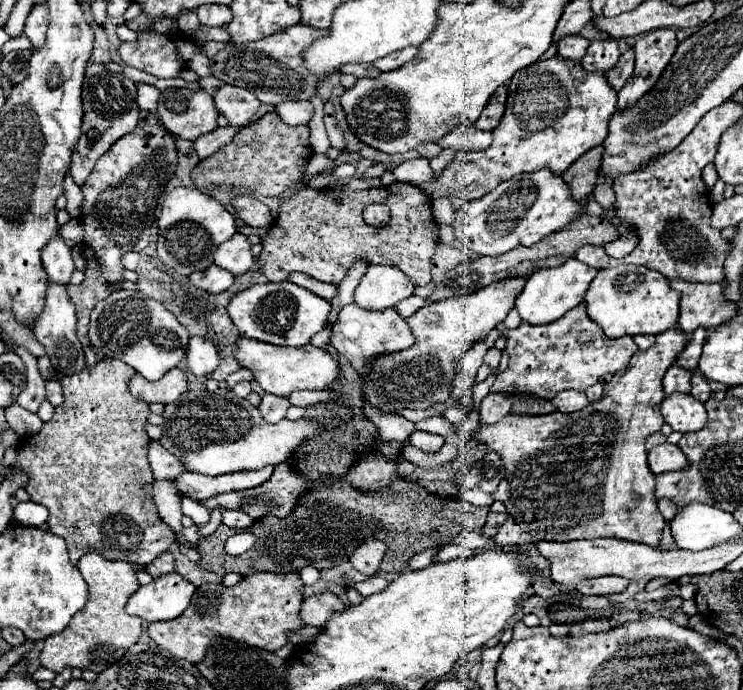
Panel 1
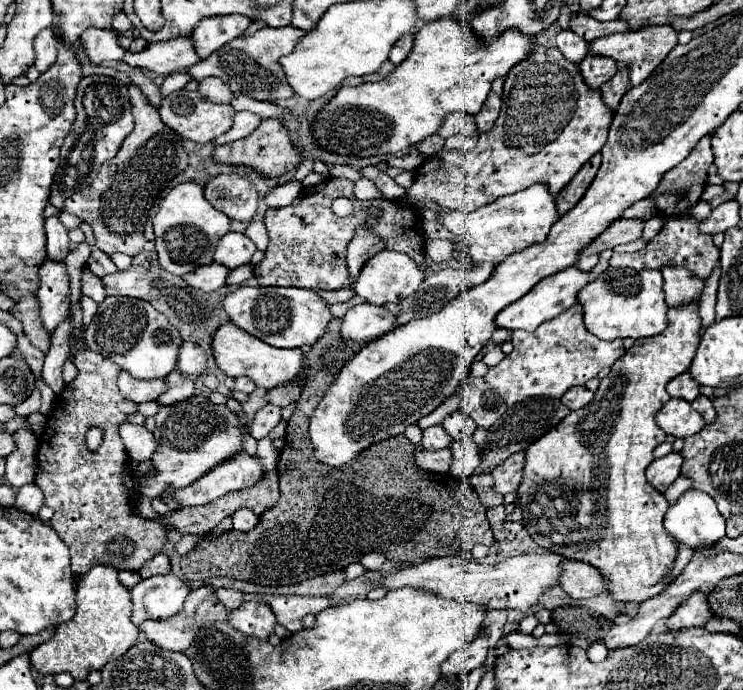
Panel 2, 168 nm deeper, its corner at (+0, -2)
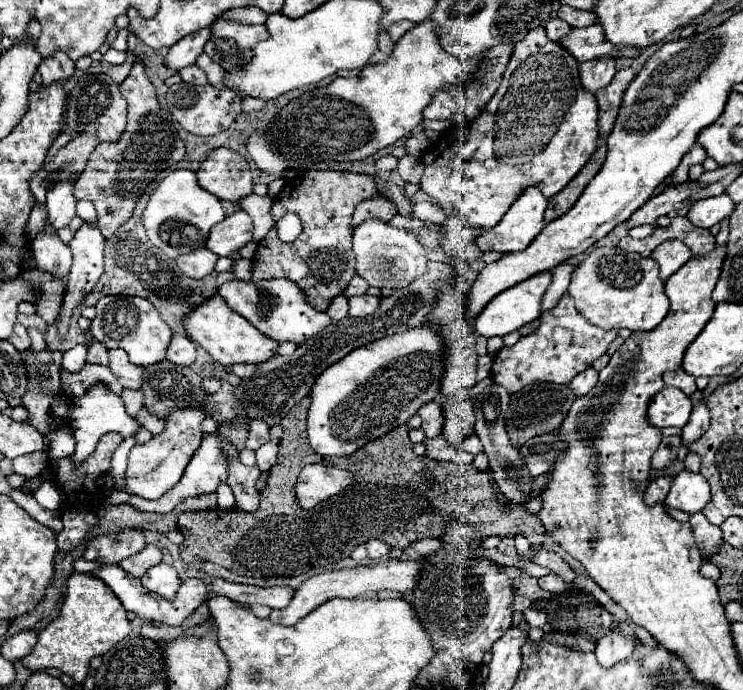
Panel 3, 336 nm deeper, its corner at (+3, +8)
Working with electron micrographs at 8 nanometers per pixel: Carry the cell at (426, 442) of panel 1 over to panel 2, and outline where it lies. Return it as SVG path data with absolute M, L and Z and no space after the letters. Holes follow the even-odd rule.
M435 425L431 429L423 429L423 439L421 439L421 445L429 451L437 451L437 449L447 449L451 445L451 437L449 433L441 427L441 425Z

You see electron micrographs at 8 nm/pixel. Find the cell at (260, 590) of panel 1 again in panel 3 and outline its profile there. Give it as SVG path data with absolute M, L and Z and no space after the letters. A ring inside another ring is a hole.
M100 565L98 569L92 571L94 577L98 577L100 581L104 581L112 591L114 595L122 601L122 605L126 607L126 611L132 611L136 615L140 615L142 619L146 621L162 621L162 623L168 623L168 625L182 625L182 621L194 613L194 609L202 603L206 603L206 595L208 595L208 587L200 581L200 579L186 579L182 581L176 597L172 601L156 595L156 593L150 593L148 589L144 589L144 585L140 583L140 579L132 577L130 573L126 573L120 565Z

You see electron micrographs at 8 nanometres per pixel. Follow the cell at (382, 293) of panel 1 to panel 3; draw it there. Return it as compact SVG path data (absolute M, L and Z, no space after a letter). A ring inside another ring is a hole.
M366 219L354 229L354 253L356 273L364 277L372 287L398 289L410 285L426 271L426 249L414 233L392 227L380 219Z

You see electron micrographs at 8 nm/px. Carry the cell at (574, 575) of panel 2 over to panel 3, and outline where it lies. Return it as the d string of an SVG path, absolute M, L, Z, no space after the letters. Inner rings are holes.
M540 549L540 551L532 557L532 561L534 561L534 563L538 563L538 565L542 565L542 567L550 567L550 569L552 569L552 573L560 575L560 577L562 577L562 579L566 579L568 583L572 583L572 581L574 581L574 577L576 577L574 569L570 569L570 565L566 565L566 561L564 561L558 553L554 553L554 551Z

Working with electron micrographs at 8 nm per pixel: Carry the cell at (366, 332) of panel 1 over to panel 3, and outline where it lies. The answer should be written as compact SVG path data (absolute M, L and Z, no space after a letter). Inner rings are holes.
M360 295L360 297L350 297L348 305L350 305L350 311L348 311L350 317L368 317L378 309L380 299L372 295Z

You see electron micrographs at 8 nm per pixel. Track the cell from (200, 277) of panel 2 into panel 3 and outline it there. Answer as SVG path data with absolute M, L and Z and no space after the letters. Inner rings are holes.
M206 247L194 249L194 251L186 253L186 255L176 257L178 269L184 275L192 277L192 279L200 279L200 277L206 277L208 273L212 273L216 261L218 261L218 257L210 249L206 249Z

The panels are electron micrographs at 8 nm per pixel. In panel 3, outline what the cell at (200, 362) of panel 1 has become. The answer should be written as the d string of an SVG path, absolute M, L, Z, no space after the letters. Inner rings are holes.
M174 335L166 351L166 359L174 365L188 367L196 361L196 343L186 335Z

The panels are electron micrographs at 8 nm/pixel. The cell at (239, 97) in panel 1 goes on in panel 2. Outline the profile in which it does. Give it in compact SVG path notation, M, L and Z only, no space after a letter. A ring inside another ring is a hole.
M207 77L199 81L199 93L213 103L231 103L233 99L233 91L219 77Z

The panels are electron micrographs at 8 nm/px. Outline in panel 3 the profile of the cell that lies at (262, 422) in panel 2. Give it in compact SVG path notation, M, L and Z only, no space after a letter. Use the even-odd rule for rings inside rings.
M252 421L250 425L252 425L252 429L250 429L250 433L248 433L246 449L256 451L258 447L262 447L264 443L268 443L268 441L270 441L270 435L268 435L268 425L264 425L264 421Z

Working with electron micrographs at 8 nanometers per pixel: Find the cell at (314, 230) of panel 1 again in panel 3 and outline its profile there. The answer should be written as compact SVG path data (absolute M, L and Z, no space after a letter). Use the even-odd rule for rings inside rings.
M306 171L286 181L284 189L274 199L272 217L274 221L280 221L286 213L296 213L302 221L302 233L296 241L284 243L278 239L276 227L272 227L258 243L256 255L252 257L252 281L290 279L304 291L308 297L306 301L314 309L326 311L330 301L342 295L350 279L356 275L356 261L350 257L352 213L360 201L374 193L374 177L346 171Z

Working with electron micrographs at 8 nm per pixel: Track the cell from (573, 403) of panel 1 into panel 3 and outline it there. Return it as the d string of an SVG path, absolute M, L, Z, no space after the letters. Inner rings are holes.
M586 369L584 373L580 373L580 375L576 375L572 381L570 381L570 389L580 397L580 395L586 395L594 385L598 383L598 371L596 369Z

